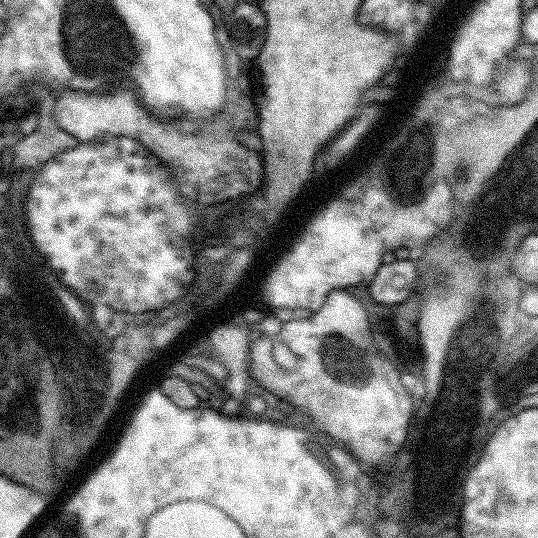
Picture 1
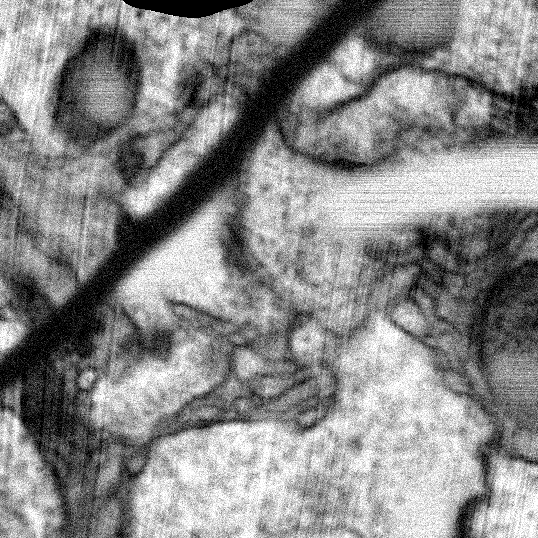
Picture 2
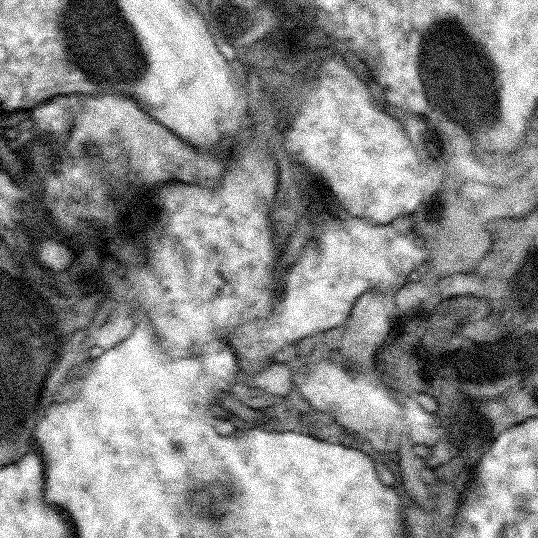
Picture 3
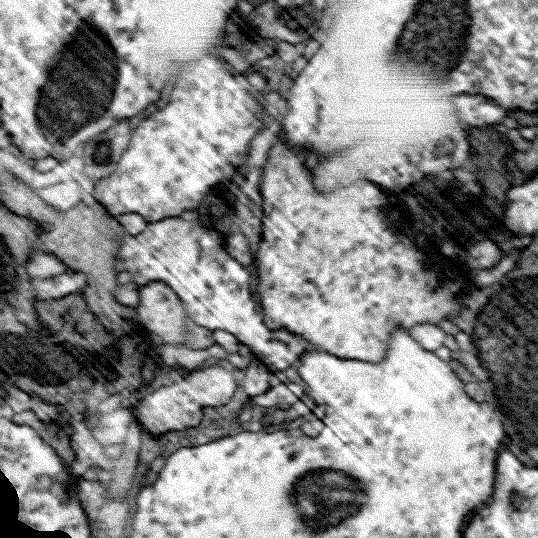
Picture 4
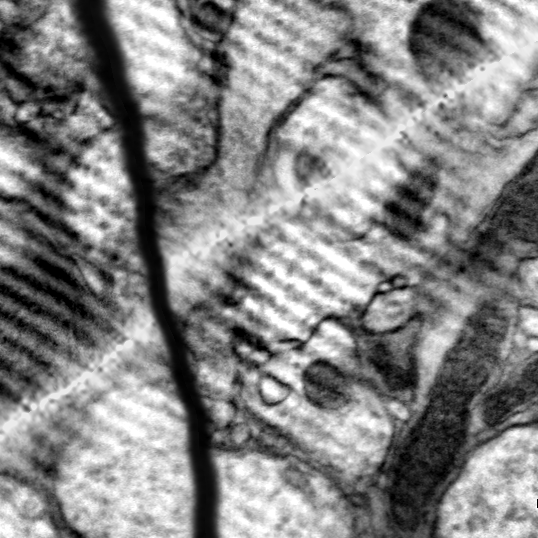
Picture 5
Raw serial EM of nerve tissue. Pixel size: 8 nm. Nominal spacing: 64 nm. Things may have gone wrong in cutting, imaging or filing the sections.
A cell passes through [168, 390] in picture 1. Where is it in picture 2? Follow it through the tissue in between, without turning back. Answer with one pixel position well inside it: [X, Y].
[309, 418]

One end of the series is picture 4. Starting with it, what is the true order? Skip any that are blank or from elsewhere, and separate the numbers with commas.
4, 3, 2, 5, 1

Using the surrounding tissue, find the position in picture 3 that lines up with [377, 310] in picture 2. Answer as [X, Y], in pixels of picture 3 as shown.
[148, 322]

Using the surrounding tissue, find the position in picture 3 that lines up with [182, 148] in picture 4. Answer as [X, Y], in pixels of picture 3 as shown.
[355, 148]

